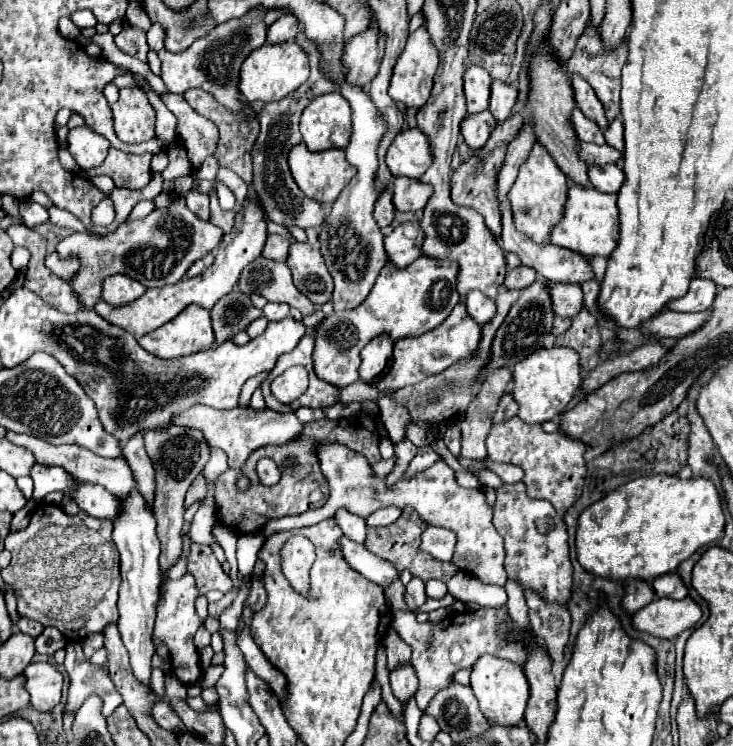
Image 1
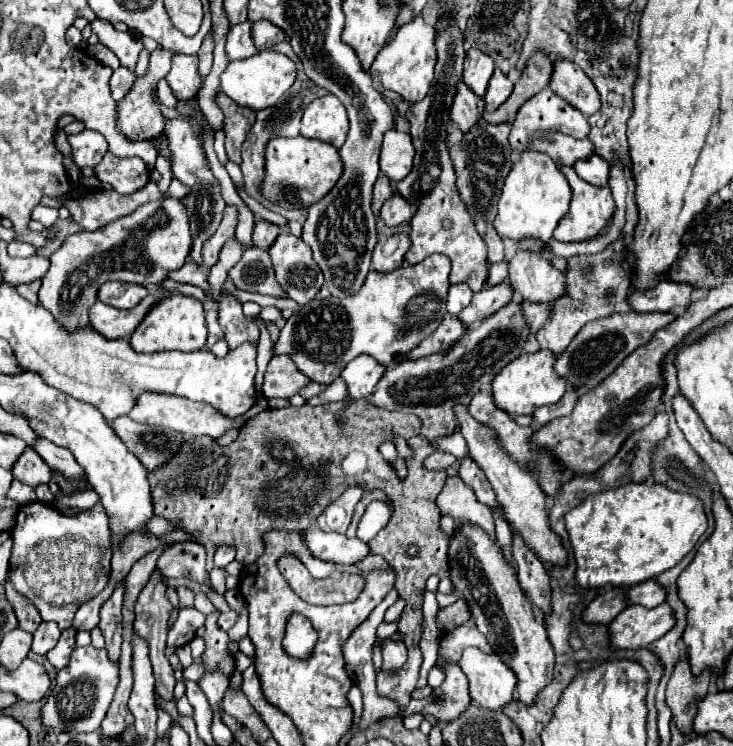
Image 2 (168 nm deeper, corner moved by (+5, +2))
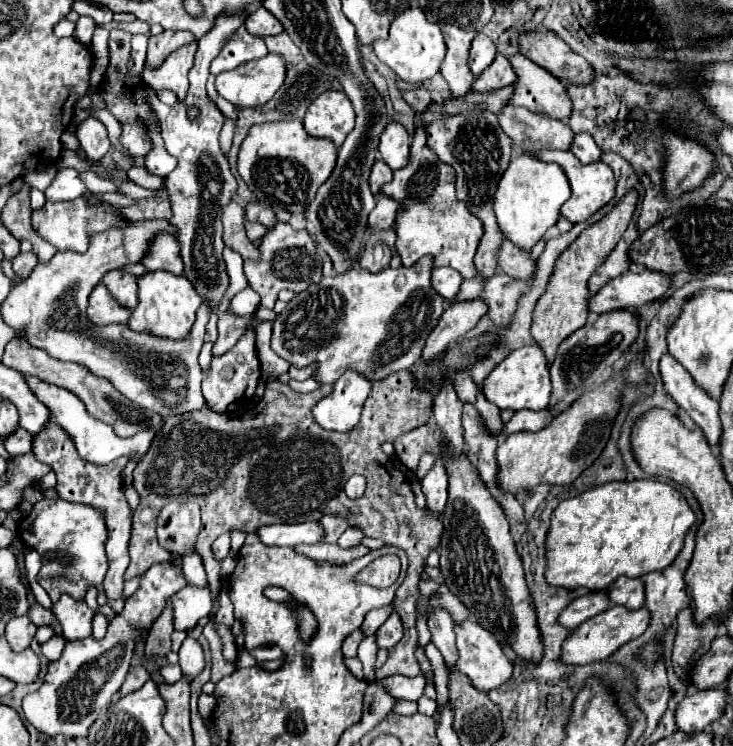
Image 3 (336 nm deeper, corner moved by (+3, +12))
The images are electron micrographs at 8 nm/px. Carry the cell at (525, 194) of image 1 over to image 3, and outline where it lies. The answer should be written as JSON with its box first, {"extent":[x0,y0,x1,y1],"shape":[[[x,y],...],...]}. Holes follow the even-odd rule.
{"extent":[493,154,571,250],"shape":[[[523,154],[511,160],[509,168],[499,180],[493,210],[497,216],[497,224],[507,240],[511,240],[521,250],[531,250],[543,234],[553,226],[559,218],[561,204],[571,196],[571,188],[565,172],[557,164],[547,164],[537,160],[535,156]]]}

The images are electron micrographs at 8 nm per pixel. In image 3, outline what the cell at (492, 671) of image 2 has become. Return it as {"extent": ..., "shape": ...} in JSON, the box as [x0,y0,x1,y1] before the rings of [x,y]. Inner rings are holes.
{"extent":[455,618,513,692],"shape":[[[469,618],[461,624],[455,624],[455,634],[457,634],[457,652],[459,652],[455,668],[461,674],[469,676],[469,680],[473,682],[473,686],[477,690],[487,692],[487,690],[499,688],[501,684],[505,684],[505,680],[509,680],[509,676],[513,672],[513,664],[507,660],[499,642],[495,640],[495,636],[487,628],[483,628],[481,624],[477,624]]]}

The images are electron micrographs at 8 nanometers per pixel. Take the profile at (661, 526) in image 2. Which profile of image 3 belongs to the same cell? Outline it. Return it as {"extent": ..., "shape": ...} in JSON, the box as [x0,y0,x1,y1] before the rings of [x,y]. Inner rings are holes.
{"extent":[545,480,695,592],"shape":[[[631,480],[631,482],[609,482],[591,488],[575,498],[561,502],[553,516],[545,542],[545,580],[549,586],[577,590],[585,588],[589,592],[599,592],[609,588],[619,576],[641,578],[649,572],[667,568],[677,552],[683,548],[683,538],[689,526],[695,522],[695,514],[685,502],[685,498],[669,484],[657,480]]]}

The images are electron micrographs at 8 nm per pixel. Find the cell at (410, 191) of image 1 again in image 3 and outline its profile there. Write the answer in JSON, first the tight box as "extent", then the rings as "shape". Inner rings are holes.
{"extent":[367,196,397,230],"shape":[[[381,196],[375,204],[375,208],[369,212],[369,220],[367,226],[369,230],[387,230],[393,226],[393,216],[397,212],[397,204],[393,204],[393,200],[385,200],[385,196]]]}

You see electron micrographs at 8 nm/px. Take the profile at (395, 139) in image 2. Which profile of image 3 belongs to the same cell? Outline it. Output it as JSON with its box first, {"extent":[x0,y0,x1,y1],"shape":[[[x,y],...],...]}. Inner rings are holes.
{"extent":[377,122,411,170],"shape":[[[389,122],[379,138],[377,150],[379,150],[381,160],[391,170],[399,170],[409,160],[409,146],[411,146],[411,138],[407,130],[399,122]]]}

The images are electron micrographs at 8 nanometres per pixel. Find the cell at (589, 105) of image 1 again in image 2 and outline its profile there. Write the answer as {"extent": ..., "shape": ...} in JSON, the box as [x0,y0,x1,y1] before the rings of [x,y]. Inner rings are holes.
{"extent":[549,58,601,116],"shape":[[[561,58],[555,60],[549,88],[557,96],[565,98],[571,106],[581,110],[585,116],[593,116],[601,108],[593,82],[583,74],[583,70],[579,70],[579,66],[573,66],[573,62]]]}

